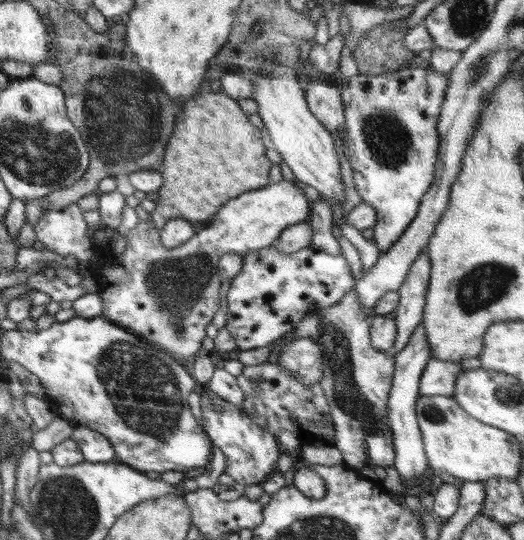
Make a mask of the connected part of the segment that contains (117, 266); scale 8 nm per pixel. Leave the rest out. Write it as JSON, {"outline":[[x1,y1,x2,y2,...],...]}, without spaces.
{"outline":[[271,181,262,189,242,193,225,202,204,229,195,232,190,240,174,248,167,248,161,244,159,231,152,220,139,220,137,226,125,231,127,246,123,253,115,253,113,247,106,248,105,245,95,244,95,236,91,234,89,224,83,219,76,203,57,211,47,212,39,218,34,230,36,239,43,243,45,250,53,250,61,257,73,255,78,265,87,265,87,277,98,278,97,294,101,297,102,316,105,319,114,325,126,327,137,337,145,339,147,343,159,347,161,351,180,361,193,357,197,351,203,349,205,329,213,321,213,315,221,305,219,288,222,280,216,278,220,257,225,254,243,255,274,244,289,224,301,223,310,217,310,204,303,191,293,182]]}

